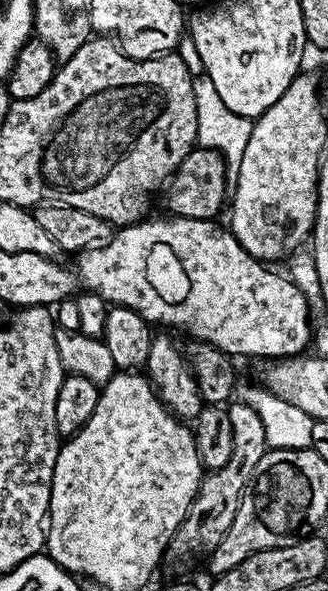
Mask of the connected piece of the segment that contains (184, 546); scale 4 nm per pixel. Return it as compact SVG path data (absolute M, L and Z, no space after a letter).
M249 402L233 403L226 407L228 421L232 421L232 457L228 457L228 465L224 465L224 469L203 474L197 497L192 501L184 521L166 547L164 559L167 564L190 563L201 555L202 558L209 556L216 549L216 545L224 541L224 533L228 533L228 528L236 518L236 509L240 509L242 494L252 481L252 473L256 473L260 457L267 453L264 421L260 421L260 413L256 413L256 409L252 409Z

